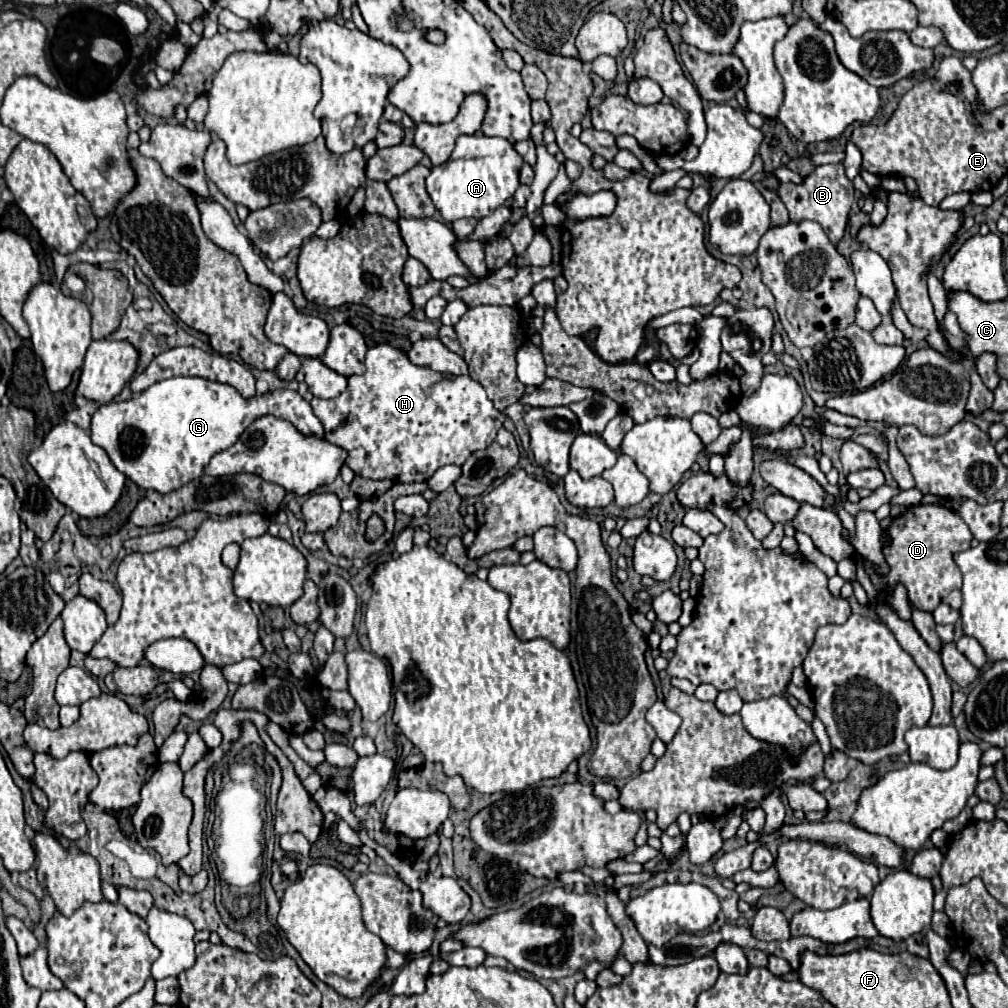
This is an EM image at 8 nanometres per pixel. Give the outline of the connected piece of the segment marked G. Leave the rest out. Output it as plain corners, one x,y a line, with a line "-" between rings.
176,376
152,384
130,400
100,406
92,416
90,438
96,446
106,450
112,464
136,486
168,494
200,478
210,458
230,448
240,434
264,414
292,422
304,436
324,436
322,422
296,390
282,388
246,400
230,384

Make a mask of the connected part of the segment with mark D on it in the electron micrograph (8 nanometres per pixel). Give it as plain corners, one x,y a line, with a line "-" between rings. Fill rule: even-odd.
916,504
906,508
902,516
896,516
886,530
888,546
882,548
888,572
878,574
874,564
864,562
864,570
870,576
874,588
878,592
886,592
892,596
898,584
906,586
908,602
922,610
932,612
942,598
954,588
962,588
962,574
954,562
954,554
960,550
968,550
972,542
972,532
958,512
948,510
944,504

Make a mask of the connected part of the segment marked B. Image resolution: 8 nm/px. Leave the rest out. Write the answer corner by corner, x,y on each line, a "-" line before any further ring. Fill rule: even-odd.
826,164
826,166
818,166
816,170
812,170
812,174
800,186
796,186
792,182
782,184
778,190
778,196
782,198
784,206
788,208
790,222
802,222
802,220
818,222
824,228
824,232
828,234
830,242
834,246
838,246
838,242
846,234
848,214
850,214
850,206
854,200
854,192
856,190
854,190
852,182
844,174
844,166
842,164

